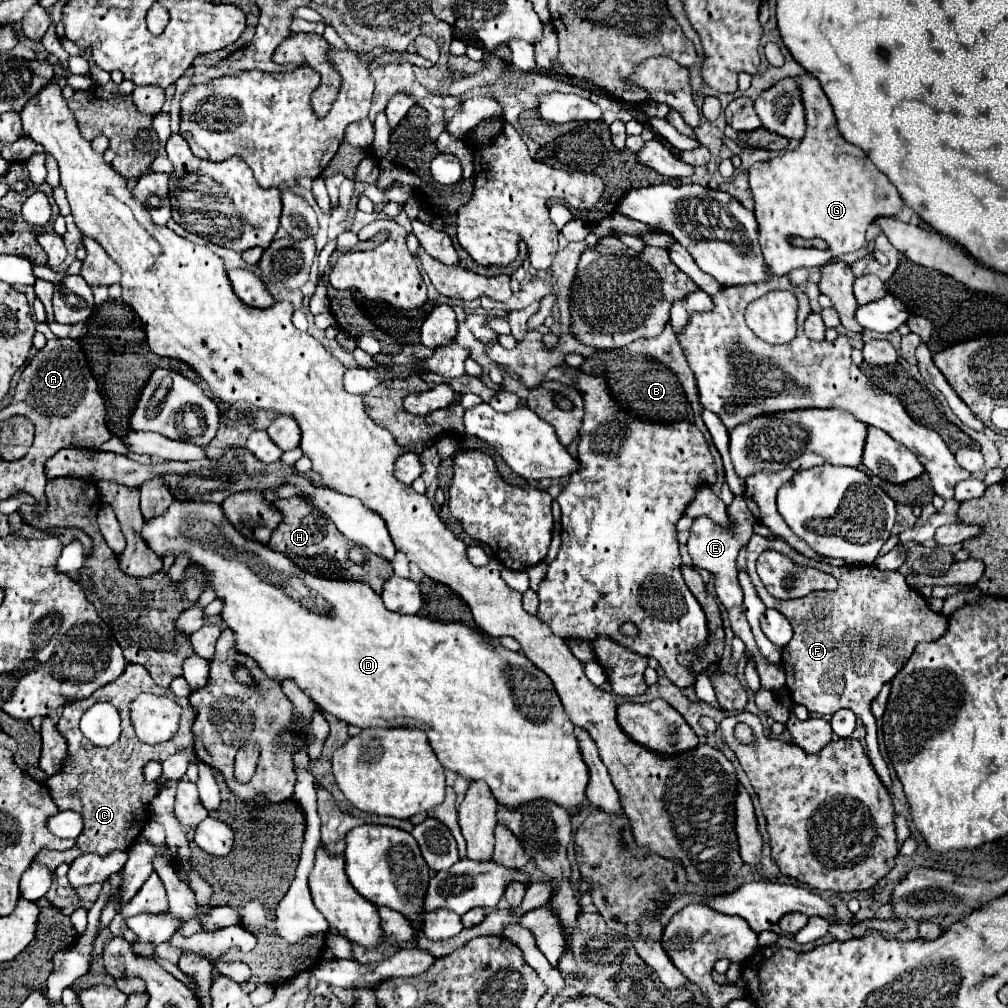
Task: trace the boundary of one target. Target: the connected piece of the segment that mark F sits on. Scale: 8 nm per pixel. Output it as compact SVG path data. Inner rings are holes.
M752 534L746 544L746 572L766 608L780 610L794 628L794 638L782 650L782 668L794 702L804 704L816 714L834 714L842 708L852 710L868 730L868 756L872 766L880 774L882 784L892 792L890 772L878 750L876 718L870 704L880 688L908 662L918 642L934 642L948 630L948 618L932 612L926 598L918 590L912 590L900 572L882 572L876 566L820 564L820 570L838 580L836 590L812 592L796 600L776 600L766 592L756 574L756 560L766 548L790 550L790 546L782 540ZM892 644L898 650L892 648Z

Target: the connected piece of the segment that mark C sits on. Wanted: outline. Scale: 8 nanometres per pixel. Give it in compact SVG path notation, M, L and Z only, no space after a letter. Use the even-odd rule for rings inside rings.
M128 664L126 670L110 684L98 688L90 698L86 700L74 700L68 702L64 706L64 712L60 716L58 722L58 732L66 738L68 742L68 756L66 762L62 764L62 770L54 776L50 776L46 780L50 794L58 806L58 810L72 810L78 812L84 818L84 830L82 834L76 838L76 846L64 852L58 850L40 850L34 858L34 862L46 866L50 872L54 872L60 864L70 864L72 860L76 860L82 854L98 854L98 856L106 856L114 850L122 850L126 852L138 838L138 834L144 830L146 820L150 816L150 800L156 796L161 790L161 786L156 786L154 782L144 782L142 776L142 768L150 762L150 760L166 760L170 754L176 754L180 750L192 748L194 746L194 738L192 738L192 722L194 722L194 710L188 704L188 698L175 697L175 701L181 707L180 728L174 734L172 740L168 740L164 746L148 746L144 742L138 742L138 736L134 734L134 726L132 722L126 718L126 710L130 706L130 702L142 694L166 694L168 698L174 698L174 694L168 688L160 688L150 674L146 674L144 666L134 666ZM96 702L110 702L122 718L122 736L120 740L110 746L110 748L98 748L92 746L84 734L78 728L80 716L84 714L84 710Z

